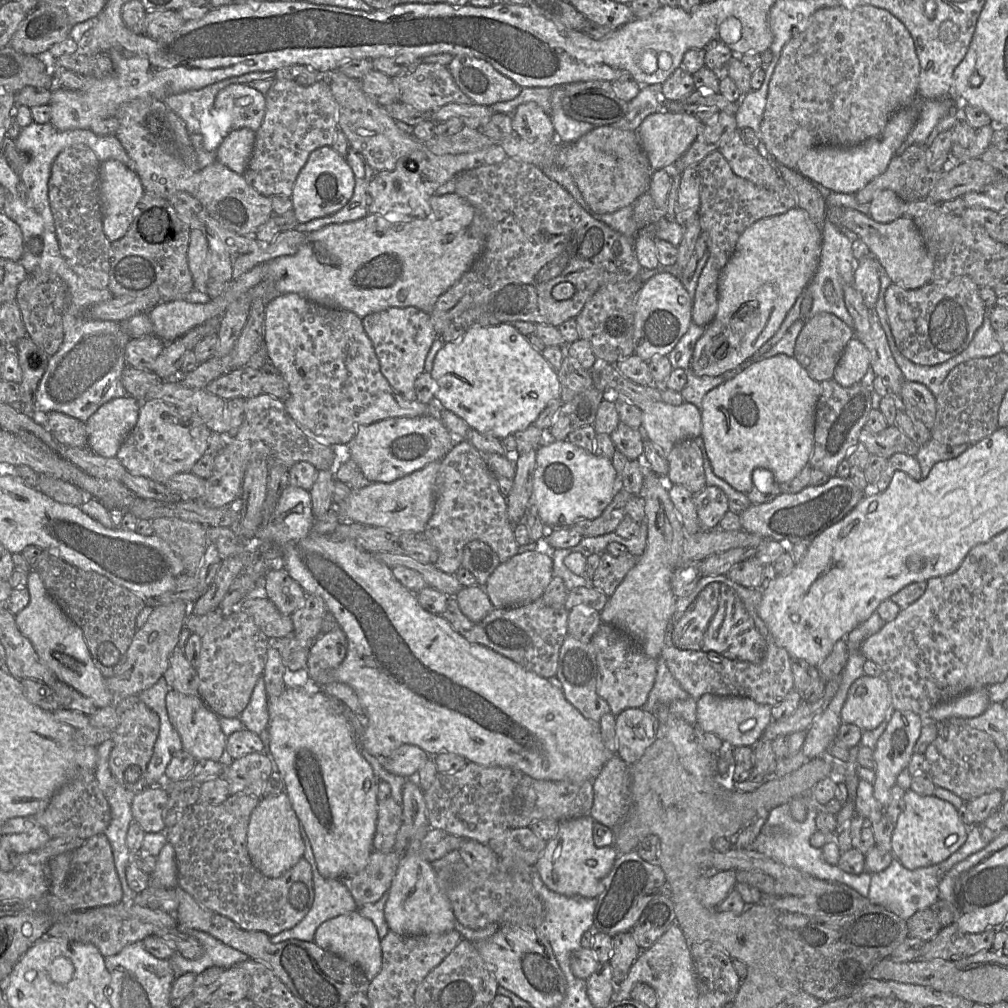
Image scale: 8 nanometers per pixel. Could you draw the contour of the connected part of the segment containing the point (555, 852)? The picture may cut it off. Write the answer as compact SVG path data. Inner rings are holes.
M590 815L560 822L557 834L547 845L534 865L543 883L553 892L565 896L580 895L596 898L603 890L602 879L613 868L619 856L614 846L599 848L593 840L595 821Z

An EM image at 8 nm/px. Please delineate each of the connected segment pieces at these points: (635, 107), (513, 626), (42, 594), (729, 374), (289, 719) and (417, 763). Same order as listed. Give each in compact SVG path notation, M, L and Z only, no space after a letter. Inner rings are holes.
M646 85L644 86L640 92L633 98L631 101L628 102L628 110L627 113L623 118L621 118L618 122L615 122L611 126L623 130L632 130L638 131L641 123L643 120L648 116L651 115L659 110L663 110L663 101L668 101L662 99L661 92L659 88L661 85Z
M449 597L441 616L469 642L488 647L544 678L555 677L560 649L568 634L569 611L565 607L549 606L540 597L523 606L494 608L482 621L473 622L461 612L456 599Z
M32 570L28 574L27 588L30 601L15 615L16 624L20 632L31 642L41 661L59 680L89 698L98 709L114 704L114 697L106 685L106 678L92 660L83 630L48 593L37 571Z
M753 361L743 362L733 371L727 371L720 376L697 376L691 368L687 371L687 383L684 389L680 392L686 403L694 404L702 413L702 403L704 396L714 388L722 385L730 379L733 379L746 368L753 364Z
M287 686L278 697L268 698L271 757L309 838L319 873L337 880L362 871L374 851L380 781L357 748L345 707L322 689L307 692L301 686Z
M404 744L394 750L389 757L381 759L384 768L392 774L414 778L430 755L418 746Z

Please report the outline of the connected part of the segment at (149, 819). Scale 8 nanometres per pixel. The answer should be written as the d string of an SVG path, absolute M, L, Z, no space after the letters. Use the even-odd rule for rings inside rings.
M147 787L136 793L132 802L134 822L139 824L145 833L166 833L163 810L168 800L169 793L162 787Z

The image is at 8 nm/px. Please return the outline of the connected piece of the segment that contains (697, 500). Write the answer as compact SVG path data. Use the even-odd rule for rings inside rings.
M705 486L693 497L702 531L718 529L718 524L729 510L728 498L716 486Z

